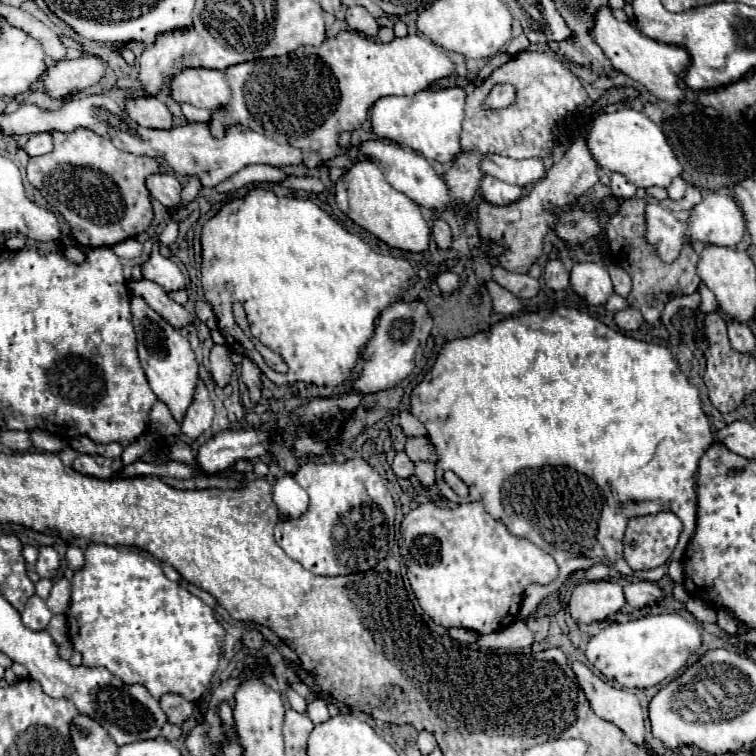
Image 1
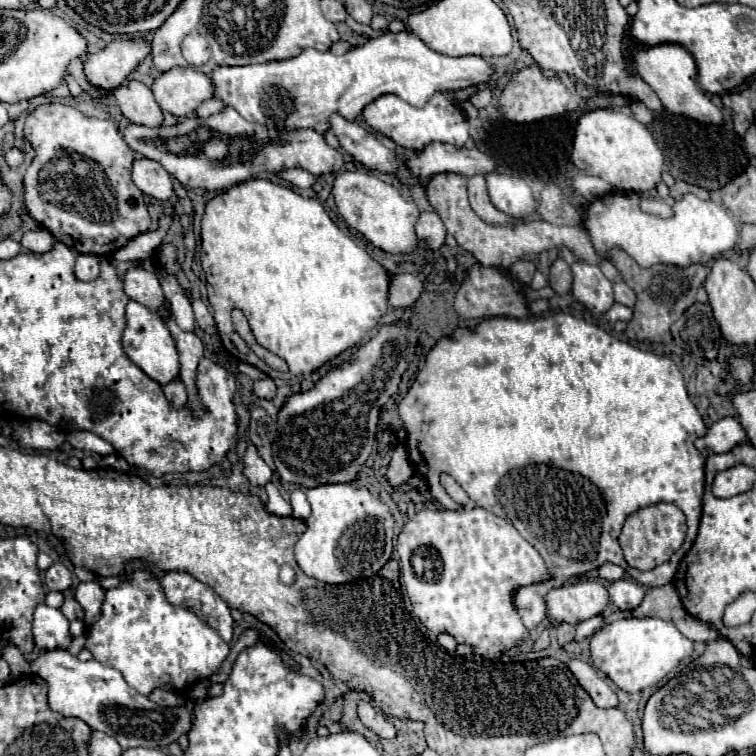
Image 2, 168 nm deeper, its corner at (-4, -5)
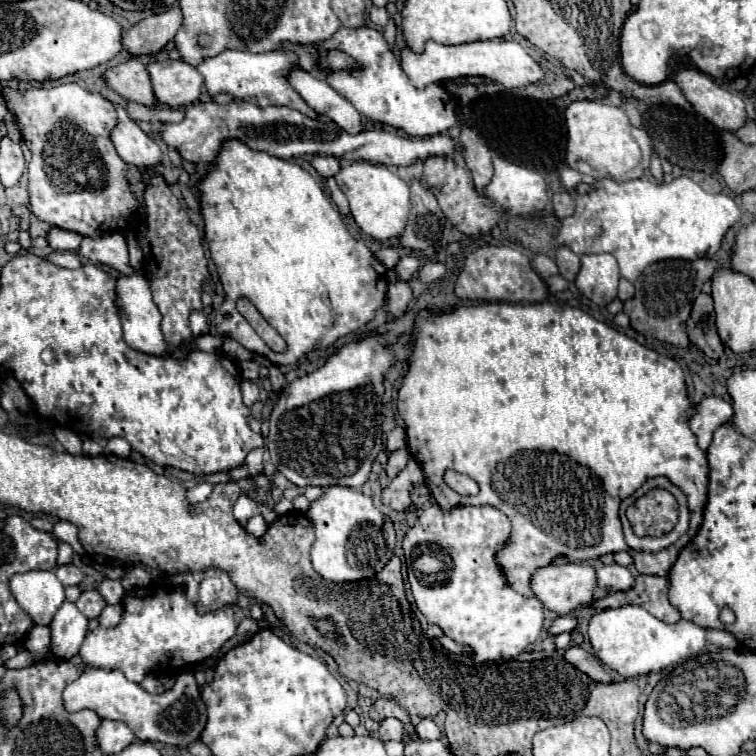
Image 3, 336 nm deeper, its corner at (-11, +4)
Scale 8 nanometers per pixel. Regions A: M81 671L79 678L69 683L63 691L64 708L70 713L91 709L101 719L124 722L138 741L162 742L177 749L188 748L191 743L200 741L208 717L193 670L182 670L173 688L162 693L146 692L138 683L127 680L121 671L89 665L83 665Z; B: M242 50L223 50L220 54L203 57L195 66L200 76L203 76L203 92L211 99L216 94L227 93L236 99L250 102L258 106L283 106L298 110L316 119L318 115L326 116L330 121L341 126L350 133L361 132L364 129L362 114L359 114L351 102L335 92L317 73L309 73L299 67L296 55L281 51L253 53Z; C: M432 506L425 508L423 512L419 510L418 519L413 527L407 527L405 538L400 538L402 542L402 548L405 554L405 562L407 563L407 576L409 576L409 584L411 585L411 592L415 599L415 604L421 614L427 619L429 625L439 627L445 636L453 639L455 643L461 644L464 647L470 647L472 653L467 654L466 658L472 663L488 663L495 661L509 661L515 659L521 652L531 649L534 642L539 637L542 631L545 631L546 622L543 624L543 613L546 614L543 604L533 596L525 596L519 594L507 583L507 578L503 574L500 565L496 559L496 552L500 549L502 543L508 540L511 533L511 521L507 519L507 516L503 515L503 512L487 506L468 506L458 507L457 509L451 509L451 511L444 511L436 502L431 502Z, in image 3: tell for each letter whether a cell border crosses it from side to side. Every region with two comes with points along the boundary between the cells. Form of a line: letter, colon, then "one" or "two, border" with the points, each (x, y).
A: one
B: two, border (298, 66), (294, 66), (285, 77), (290, 86), (318, 114)
C: one

